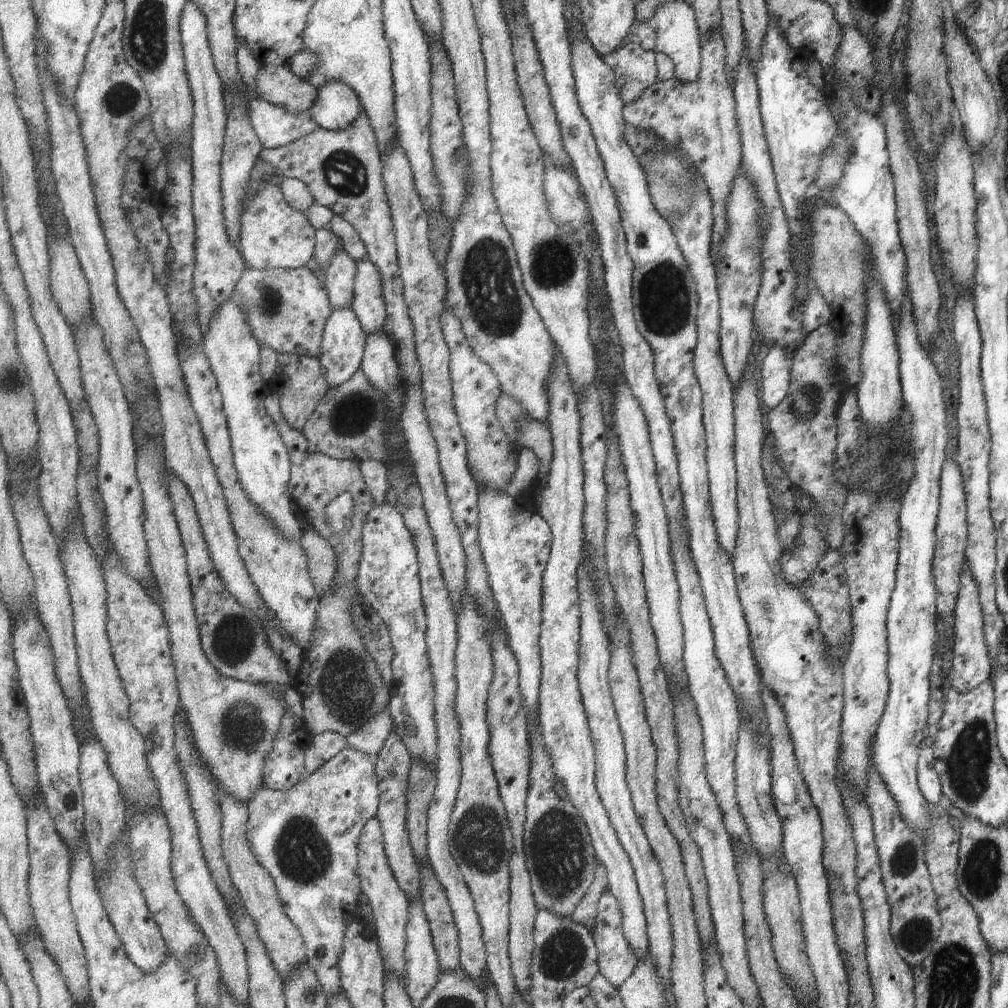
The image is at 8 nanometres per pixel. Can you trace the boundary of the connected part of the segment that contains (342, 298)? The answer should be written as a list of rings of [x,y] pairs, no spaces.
[[[341,248],[325,271],[325,289],[332,307],[352,307],[356,284],[356,261]]]

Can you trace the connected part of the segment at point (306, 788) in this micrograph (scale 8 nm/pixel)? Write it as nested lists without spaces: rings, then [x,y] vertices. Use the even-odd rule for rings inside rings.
[[[348,745],[340,754],[337,754],[331,761],[328,761],[321,769],[303,778],[302,782],[298,783],[293,789],[287,791],[272,791],[267,786],[262,785],[257,792],[253,794],[253,797],[247,804],[248,814],[250,815],[247,836],[249,843],[252,845],[253,855],[257,858],[257,861],[260,862],[261,866],[265,868],[265,871],[269,872],[269,875],[273,878],[278,896],[284,906],[284,912],[301,934],[305,944],[307,963],[312,966],[312,970],[316,973],[316,976],[320,978],[321,985],[324,986],[324,994],[327,998],[343,991],[338,965],[340,964],[340,957],[344,948],[345,932],[347,931],[349,922],[351,922],[351,918],[355,916],[355,912],[360,904],[360,897],[363,894],[361,880],[358,874],[360,835],[369,823],[369,820],[376,817],[379,812],[380,793],[380,778],[376,772],[375,759],[367,754],[361,753],[359,749]]]

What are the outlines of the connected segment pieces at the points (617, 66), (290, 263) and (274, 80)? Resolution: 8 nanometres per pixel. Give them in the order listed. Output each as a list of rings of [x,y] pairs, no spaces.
[[[629,39],[604,57],[605,63],[616,74],[616,86],[625,105],[636,102],[643,92],[659,82],[655,53],[644,50],[639,42]]]
[[[270,179],[266,180],[267,185],[262,186],[261,193],[255,193],[246,204],[242,214],[241,225],[241,254],[246,264],[253,269],[299,269],[305,267],[305,264],[314,257],[316,252],[316,229],[309,221],[307,214],[293,209],[285,201],[284,193],[279,185]]]
[[[262,64],[256,77],[256,92],[258,99],[301,115],[314,106],[318,88],[294,74],[289,65]]]

